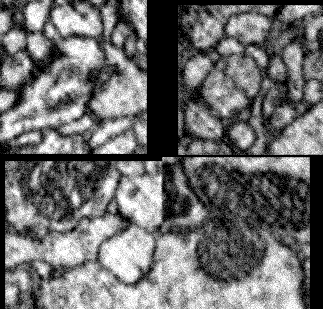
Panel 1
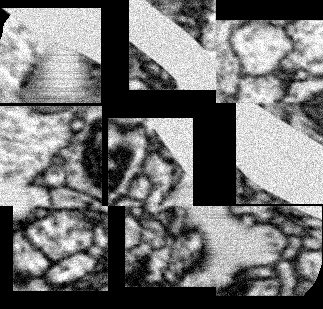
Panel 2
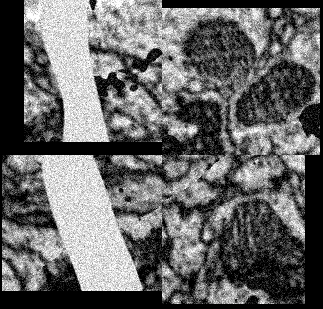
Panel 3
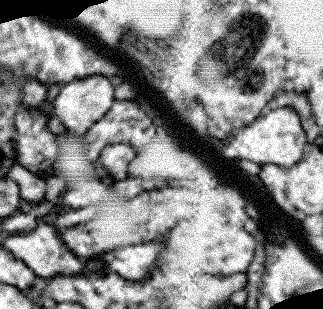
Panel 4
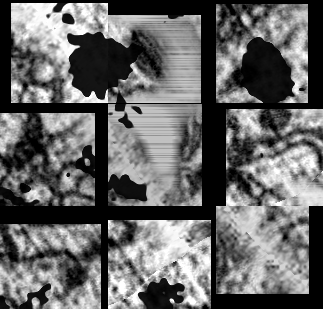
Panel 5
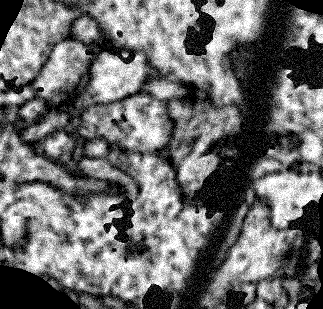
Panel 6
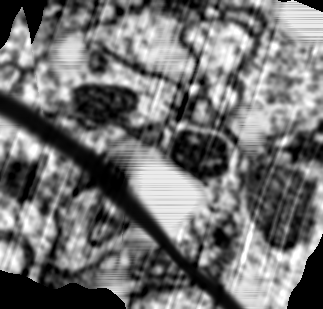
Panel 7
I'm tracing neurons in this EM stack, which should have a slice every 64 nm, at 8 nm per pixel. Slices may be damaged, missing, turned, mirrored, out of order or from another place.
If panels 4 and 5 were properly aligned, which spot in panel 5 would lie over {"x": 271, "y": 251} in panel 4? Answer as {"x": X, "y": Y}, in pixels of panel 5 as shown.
{"x": 227, "y": 270}

